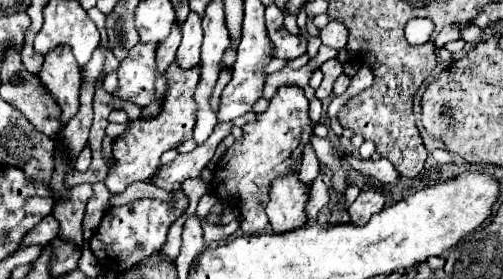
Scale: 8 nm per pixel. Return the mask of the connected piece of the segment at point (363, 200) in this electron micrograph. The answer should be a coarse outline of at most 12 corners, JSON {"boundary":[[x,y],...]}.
{"boundary":[[378,190],[360,192],[348,208],[350,222],[362,226],[384,208]]}

